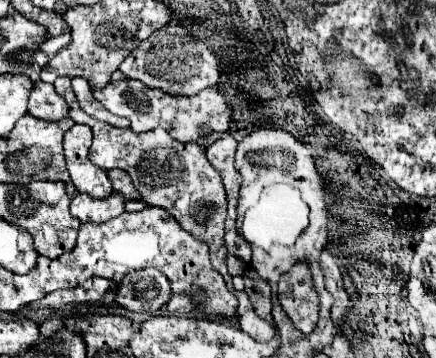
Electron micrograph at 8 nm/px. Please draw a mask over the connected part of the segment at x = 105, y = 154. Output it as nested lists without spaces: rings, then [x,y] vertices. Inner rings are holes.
[[[58,78],[54,82],[54,88],[58,90],[58,94],[62,98],[66,98],[66,104],[70,106],[70,118],[76,124],[86,124],[92,128],[94,132],[94,140],[90,146],[90,160],[102,168],[120,168],[124,172],[130,174],[132,184],[138,188],[138,192],[142,194],[142,202],[148,206],[160,206],[164,208],[168,214],[172,214],[178,224],[192,234],[194,238],[206,242],[210,246],[210,260],[212,266],[224,276],[226,286],[236,294],[238,298],[238,326],[242,332],[246,332],[248,336],[252,336],[258,342],[268,342],[274,336],[274,330],[268,322],[264,322],[262,318],[256,316],[256,312],[252,310],[252,304],[246,296],[246,292],[236,292],[232,286],[232,276],[226,268],[226,254],[228,250],[224,248],[224,220],[226,220],[226,194],[224,194],[224,184],[220,174],[210,166],[210,162],[206,160],[204,148],[198,146],[196,142],[188,142],[182,144],[178,140],[174,140],[166,130],[156,128],[144,134],[134,134],[132,130],[122,130],[100,122],[96,118],[92,118],[90,114],[86,114],[80,106],[78,100],[70,88],[70,78]]]

